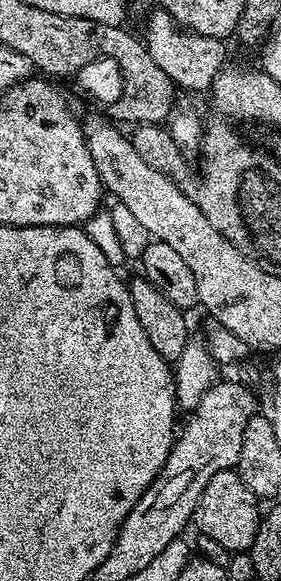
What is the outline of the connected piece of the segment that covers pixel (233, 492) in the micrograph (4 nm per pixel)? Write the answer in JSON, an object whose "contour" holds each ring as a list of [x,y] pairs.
{"contour":[[[238,471],[218,472],[213,474],[213,478],[209,478],[209,486],[205,486],[197,502],[193,524],[194,527],[197,526],[198,534],[213,538],[232,554],[250,552],[261,521],[259,504],[260,497],[255,496],[253,490],[249,490],[249,486],[245,486]]]}

